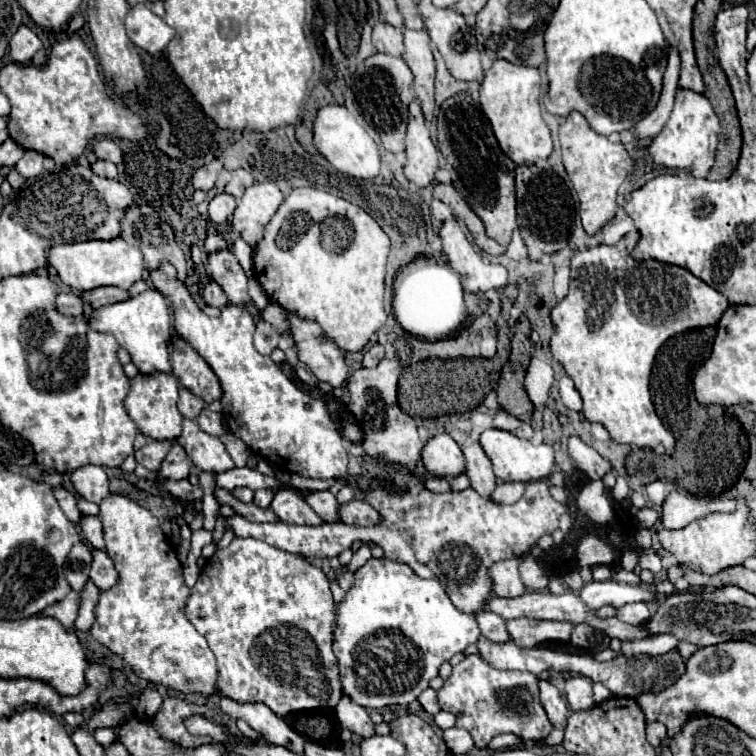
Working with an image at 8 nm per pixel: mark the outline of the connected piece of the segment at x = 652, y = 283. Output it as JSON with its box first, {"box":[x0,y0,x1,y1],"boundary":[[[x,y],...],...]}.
{"box":[550,240,728,452],"boundary":[[[624,240],[612,246],[600,244],[584,252],[576,252],[572,258],[570,292],[554,306],[550,316],[554,324],[550,352],[574,380],[576,390],[584,400],[582,412],[590,422],[600,422],[620,444],[638,448],[664,446],[666,452],[670,452],[674,450],[674,436],[656,416],[648,388],[656,352],[672,336],[672,332],[678,334],[690,328],[714,326],[726,308],[728,300],[688,270],[658,260],[636,262]]]}

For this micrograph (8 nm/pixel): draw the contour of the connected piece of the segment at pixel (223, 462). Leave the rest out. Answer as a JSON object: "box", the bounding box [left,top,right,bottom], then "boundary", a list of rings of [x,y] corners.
{"box":[174,418,234,472],"boundary":[[[184,418],[184,426],[182,426],[182,434],[178,436],[174,443],[180,444],[190,462],[198,468],[198,470],[214,470],[214,472],[226,472],[230,468],[234,468],[230,454],[226,452],[224,444],[220,442],[220,438],[210,436],[206,432],[202,432],[198,428],[198,424],[190,418]]]}

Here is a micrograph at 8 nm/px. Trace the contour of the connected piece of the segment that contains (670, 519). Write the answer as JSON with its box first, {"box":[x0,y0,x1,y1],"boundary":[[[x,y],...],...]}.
{"box":[662,492,736,530],"boundary":[[[670,492],[662,504],[662,524],[664,528],[678,530],[688,526],[692,520],[704,518],[712,512],[734,512],[736,500],[722,498],[722,495],[710,497],[698,497],[688,492]]]}

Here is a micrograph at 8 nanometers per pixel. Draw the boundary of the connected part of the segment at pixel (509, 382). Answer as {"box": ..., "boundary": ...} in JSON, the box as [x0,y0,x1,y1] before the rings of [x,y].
{"box":[496,338,532,422],"boundary":[[[512,338],[512,350],[506,366],[502,368],[496,394],[498,394],[498,404],[518,420],[528,422],[532,418],[532,402],[524,390],[524,376],[530,364],[530,348],[520,340]]]}

